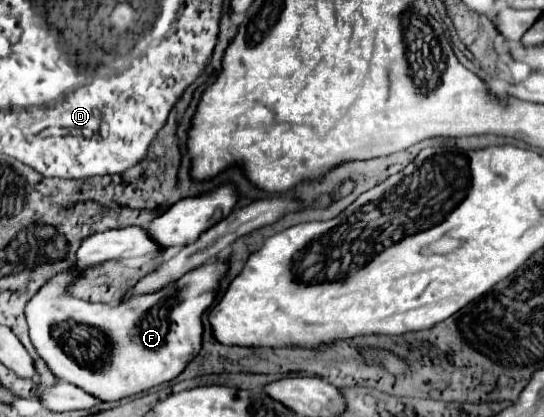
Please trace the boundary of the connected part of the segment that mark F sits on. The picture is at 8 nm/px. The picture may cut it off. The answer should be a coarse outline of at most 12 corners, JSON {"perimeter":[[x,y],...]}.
{"perimeter":[[141,227],[95,233],[29,299],[59,381],[119,401],[201,347],[225,257],[121,313],[69,295],[93,261],[153,255]]}

